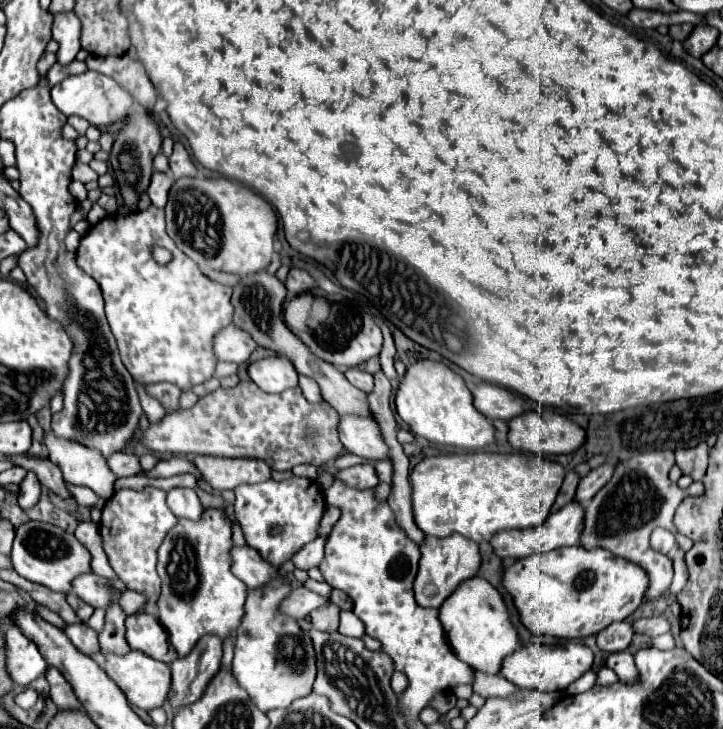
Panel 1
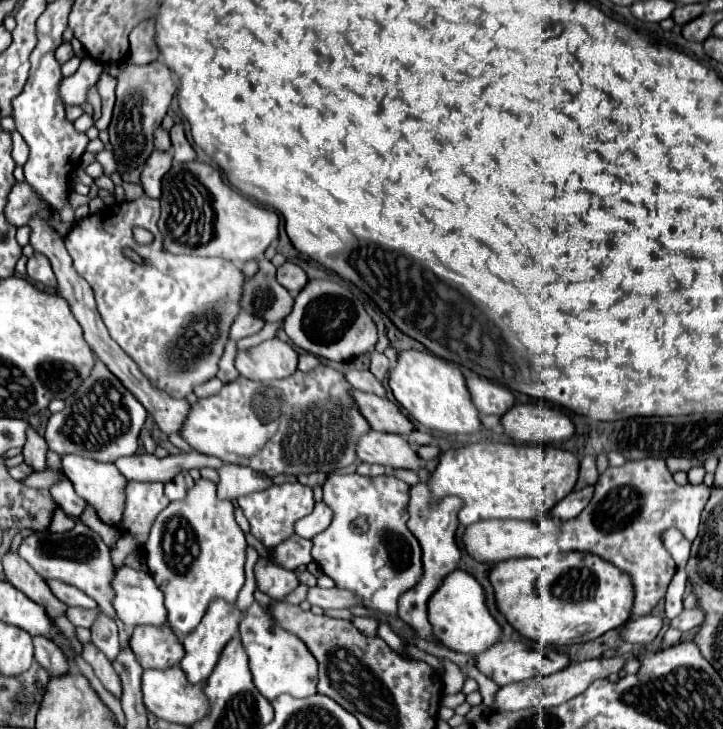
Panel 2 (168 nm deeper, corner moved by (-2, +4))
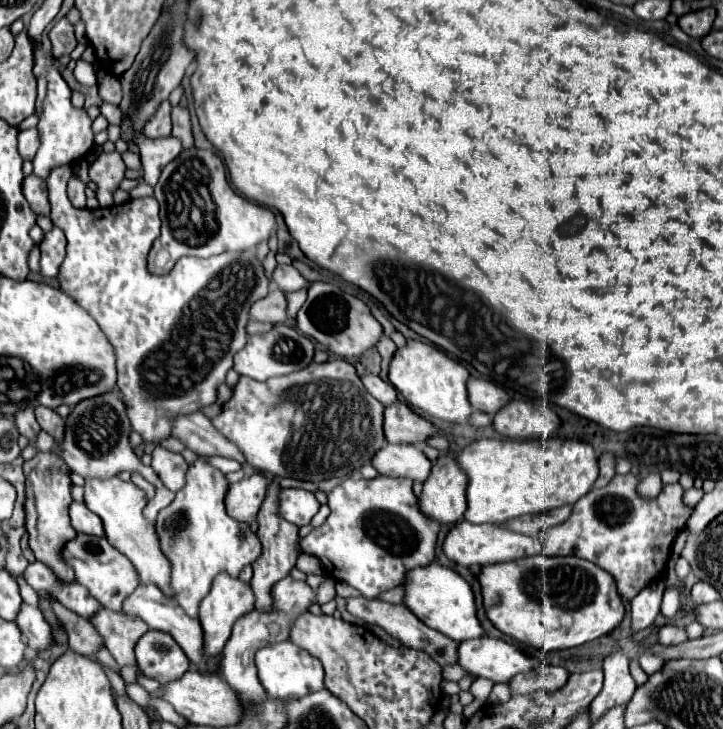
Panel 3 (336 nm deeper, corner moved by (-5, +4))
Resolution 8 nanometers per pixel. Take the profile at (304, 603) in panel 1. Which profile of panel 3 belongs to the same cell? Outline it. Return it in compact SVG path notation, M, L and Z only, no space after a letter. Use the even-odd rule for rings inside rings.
M354 596L354 598L346 598L346 610L356 616L356 618L362 618L366 620L368 624L374 624L374 626L380 626L382 630L386 630L388 634L396 636L404 646L410 646L414 650L422 650L426 654L430 654L440 666L446 666L446 664L456 664L458 660L458 642L450 640L448 636L428 628L426 624L422 624L406 606L398 606L398 604L390 604L390 602L384 602L384 600L370 600L370 598L364 598L364 596Z

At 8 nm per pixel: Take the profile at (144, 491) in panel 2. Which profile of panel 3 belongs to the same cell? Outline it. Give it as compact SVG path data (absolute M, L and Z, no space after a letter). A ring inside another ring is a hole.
M134 472L134 474L132 474L132 484L136 484L136 486L146 494L146 498L148 498L148 500L152 500L152 498L154 498L154 494L156 494L154 484L150 484L148 480L144 480L138 472Z

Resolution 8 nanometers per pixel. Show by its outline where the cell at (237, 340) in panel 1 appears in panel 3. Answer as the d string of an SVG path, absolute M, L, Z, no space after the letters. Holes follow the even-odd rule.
M272 288L268 292L268 296L264 296L258 302L252 304L250 320L270 322L270 324L286 322L288 318L286 318L286 300L284 300L284 294L278 288Z

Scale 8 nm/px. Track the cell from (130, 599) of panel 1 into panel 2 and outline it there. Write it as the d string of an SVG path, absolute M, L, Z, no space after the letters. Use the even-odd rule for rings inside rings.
M123 566L115 574L113 588L117 592L113 606L117 610L119 620L125 626L135 628L135 626L165 626L167 624L167 612L165 612L165 606L163 606L163 594L155 586L155 580L151 578L149 572L139 572L139 570Z

